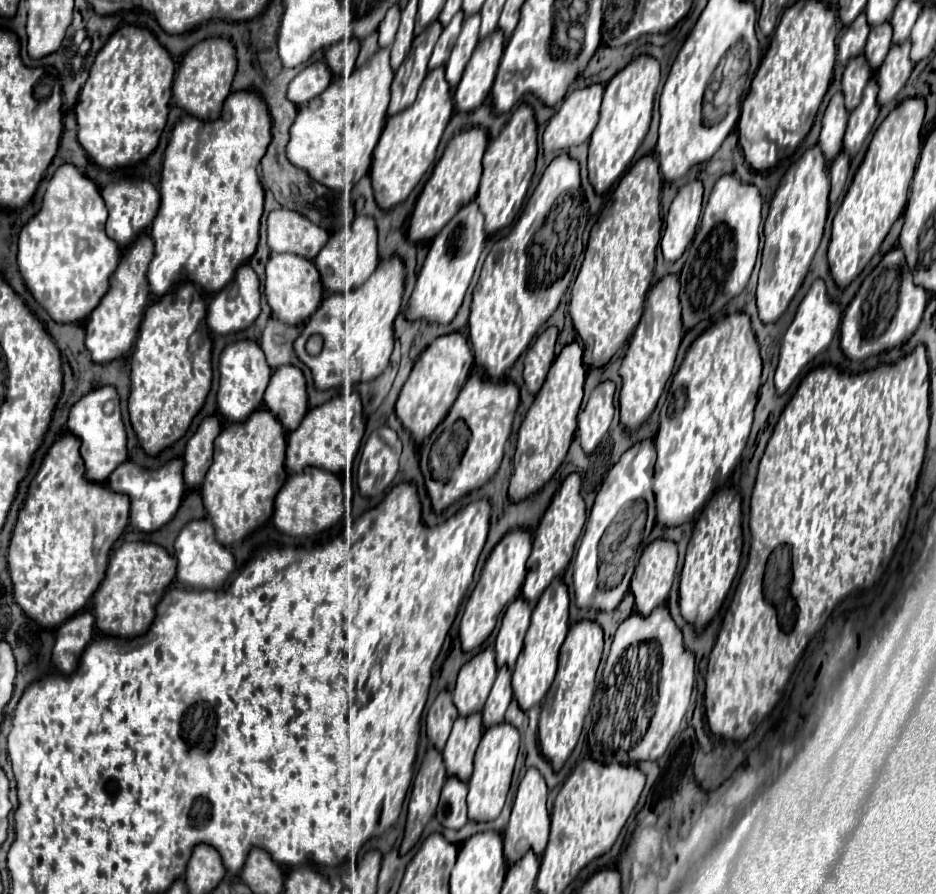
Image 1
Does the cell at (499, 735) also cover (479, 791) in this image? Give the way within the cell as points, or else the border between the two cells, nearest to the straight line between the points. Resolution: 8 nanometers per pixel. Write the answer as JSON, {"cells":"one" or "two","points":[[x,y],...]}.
{"cells":"one","points":[[484,748]]}

